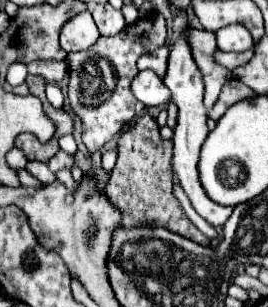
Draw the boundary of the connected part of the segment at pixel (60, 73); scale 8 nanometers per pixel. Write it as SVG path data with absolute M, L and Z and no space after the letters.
M38 59L28 65L30 75L42 75L50 83L60 83L68 75L68 69L70 69L68 61L42 61L42 59Z

